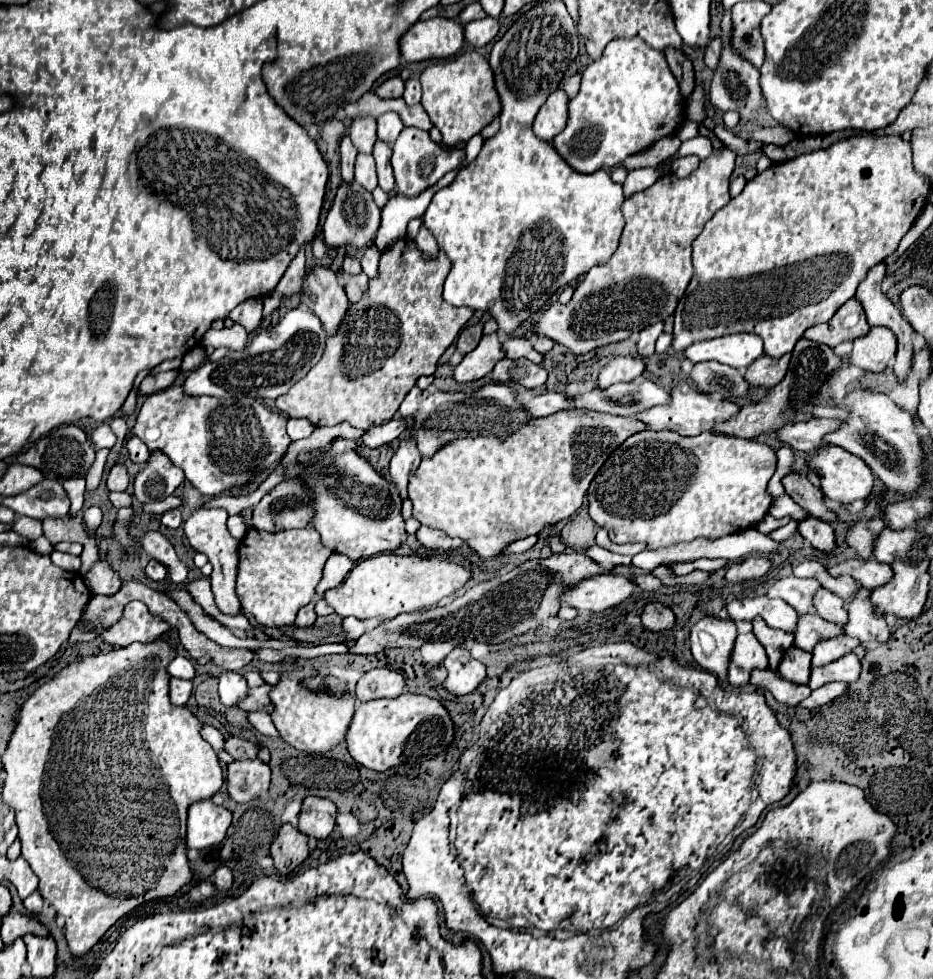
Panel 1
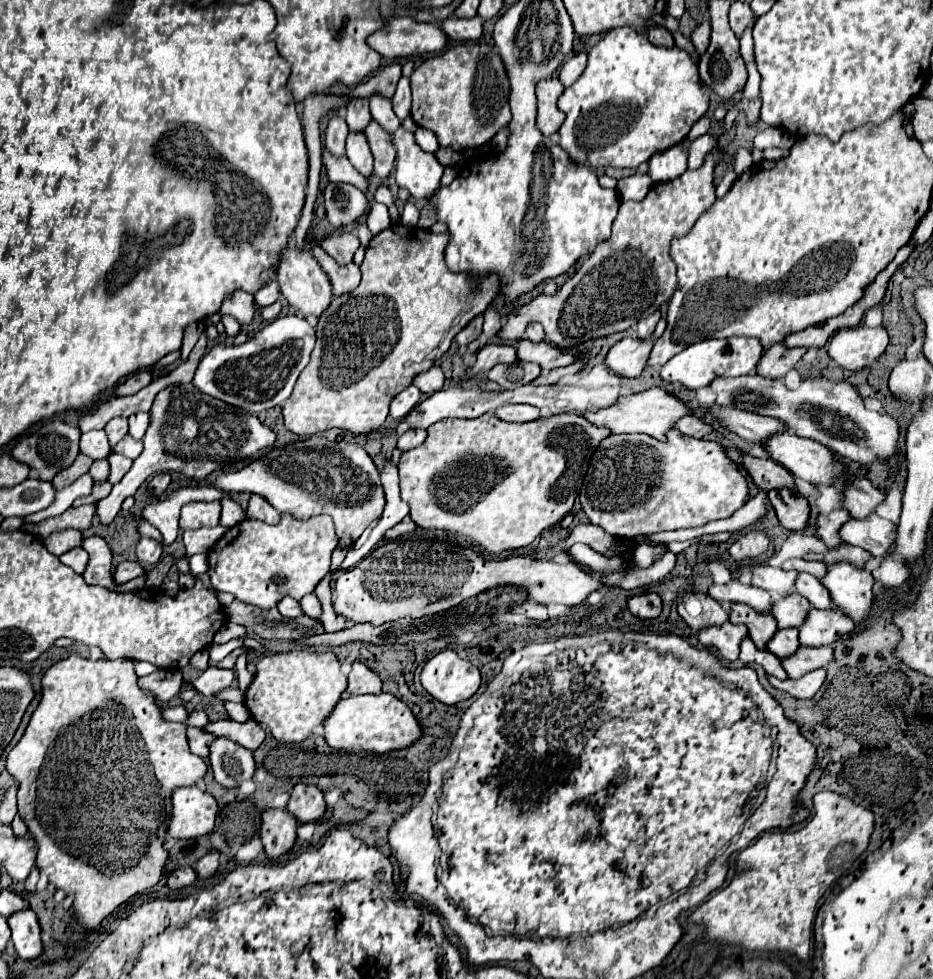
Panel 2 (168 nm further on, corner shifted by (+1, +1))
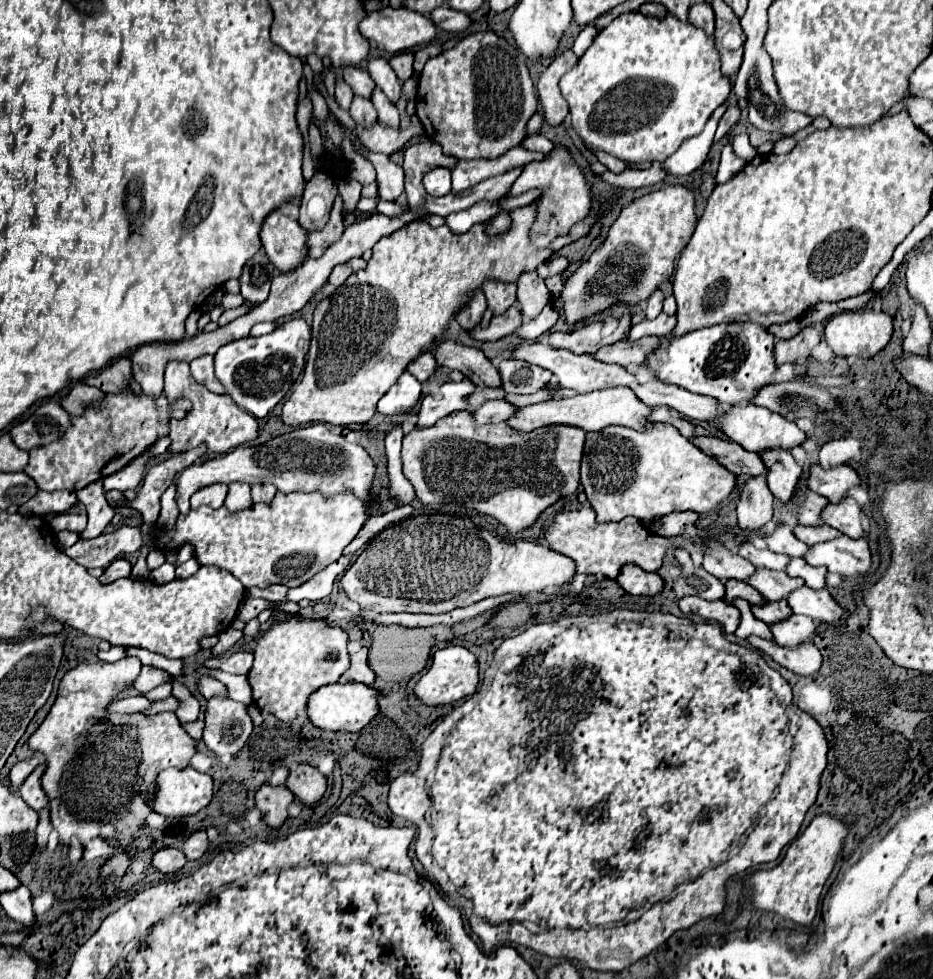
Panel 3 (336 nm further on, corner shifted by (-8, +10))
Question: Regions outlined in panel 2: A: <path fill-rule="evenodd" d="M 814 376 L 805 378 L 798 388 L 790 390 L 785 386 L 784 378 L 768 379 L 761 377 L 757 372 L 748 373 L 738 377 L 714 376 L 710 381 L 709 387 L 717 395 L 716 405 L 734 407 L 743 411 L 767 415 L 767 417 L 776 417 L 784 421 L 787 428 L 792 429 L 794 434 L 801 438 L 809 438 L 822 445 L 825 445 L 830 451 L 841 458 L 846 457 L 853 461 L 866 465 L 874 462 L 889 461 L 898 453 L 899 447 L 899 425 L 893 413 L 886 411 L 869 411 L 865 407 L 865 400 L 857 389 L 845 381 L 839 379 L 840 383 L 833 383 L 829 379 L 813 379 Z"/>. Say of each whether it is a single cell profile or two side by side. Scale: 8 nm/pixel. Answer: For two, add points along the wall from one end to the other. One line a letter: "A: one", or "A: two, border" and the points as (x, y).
A: one

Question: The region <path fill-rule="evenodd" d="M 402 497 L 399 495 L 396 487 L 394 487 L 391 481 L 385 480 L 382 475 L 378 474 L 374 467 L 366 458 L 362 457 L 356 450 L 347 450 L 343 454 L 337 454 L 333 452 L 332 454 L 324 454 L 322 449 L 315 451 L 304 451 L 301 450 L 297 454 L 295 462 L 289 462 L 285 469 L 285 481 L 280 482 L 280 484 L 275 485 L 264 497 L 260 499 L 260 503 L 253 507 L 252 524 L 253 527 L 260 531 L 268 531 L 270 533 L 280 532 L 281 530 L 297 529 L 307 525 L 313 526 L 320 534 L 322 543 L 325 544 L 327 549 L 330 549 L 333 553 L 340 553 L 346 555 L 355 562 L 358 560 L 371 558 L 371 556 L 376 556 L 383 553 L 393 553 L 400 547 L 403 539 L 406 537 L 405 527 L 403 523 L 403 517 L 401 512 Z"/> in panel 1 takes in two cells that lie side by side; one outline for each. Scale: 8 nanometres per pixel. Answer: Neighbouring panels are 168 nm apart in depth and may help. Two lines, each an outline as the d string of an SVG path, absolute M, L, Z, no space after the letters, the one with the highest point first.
M322 449L315 451L301 450L295 462L289 462L285 469L285 481L302 481L310 491L310 504L313 511L311 526L320 534L322 543L333 553L346 555L355 562L383 553L393 553L406 537L401 512L402 497L391 481L378 474L366 458L356 450L347 450L343 454L324 454Z
M291 479L280 482L253 507L253 527L274 533L311 525L310 496L302 481Z

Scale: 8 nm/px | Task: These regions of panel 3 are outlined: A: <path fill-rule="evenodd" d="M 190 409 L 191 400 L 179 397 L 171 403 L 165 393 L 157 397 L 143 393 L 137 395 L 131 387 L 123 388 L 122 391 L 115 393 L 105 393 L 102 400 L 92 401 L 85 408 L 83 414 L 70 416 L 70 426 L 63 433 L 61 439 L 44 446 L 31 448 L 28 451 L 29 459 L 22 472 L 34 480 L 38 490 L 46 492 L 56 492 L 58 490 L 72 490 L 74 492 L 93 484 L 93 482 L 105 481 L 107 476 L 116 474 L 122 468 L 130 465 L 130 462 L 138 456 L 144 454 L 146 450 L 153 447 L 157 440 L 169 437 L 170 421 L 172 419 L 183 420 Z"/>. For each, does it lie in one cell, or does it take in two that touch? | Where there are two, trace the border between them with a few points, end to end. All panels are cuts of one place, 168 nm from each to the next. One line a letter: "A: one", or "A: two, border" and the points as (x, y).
A: one

